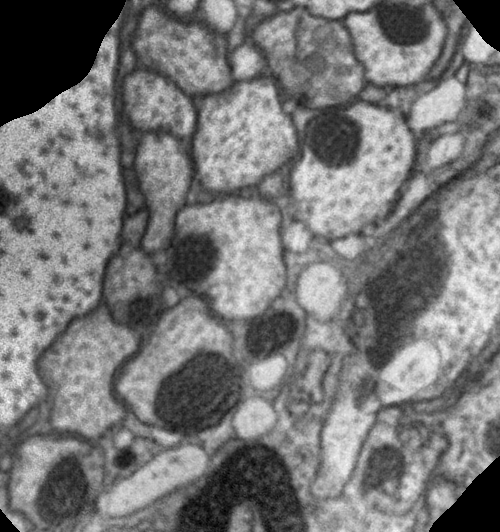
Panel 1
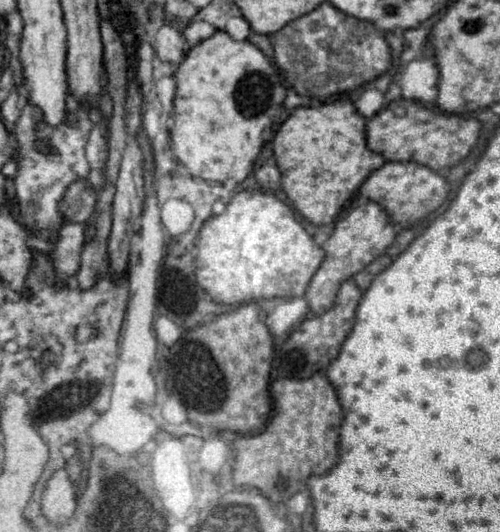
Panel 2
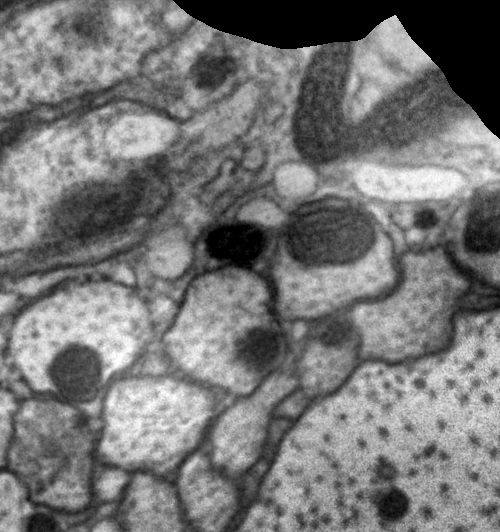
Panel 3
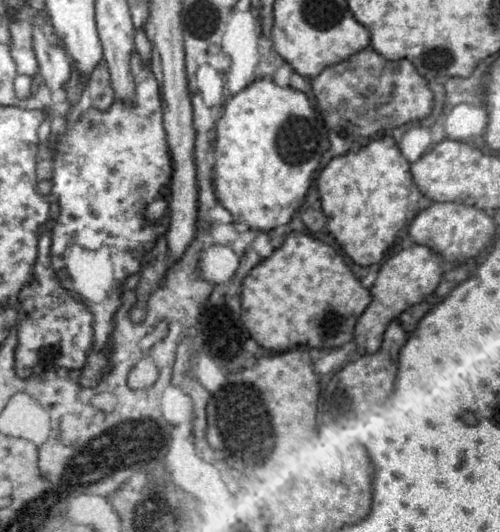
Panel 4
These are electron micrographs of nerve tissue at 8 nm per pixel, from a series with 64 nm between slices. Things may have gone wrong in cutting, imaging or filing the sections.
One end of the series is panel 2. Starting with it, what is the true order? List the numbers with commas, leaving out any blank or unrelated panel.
2, 4, 3, 1

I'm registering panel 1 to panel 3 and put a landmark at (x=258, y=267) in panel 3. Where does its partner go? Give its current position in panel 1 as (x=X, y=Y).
(x=237, y=326)

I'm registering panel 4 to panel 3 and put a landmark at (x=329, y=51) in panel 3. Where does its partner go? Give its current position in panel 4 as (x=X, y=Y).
(x=66, y=475)

